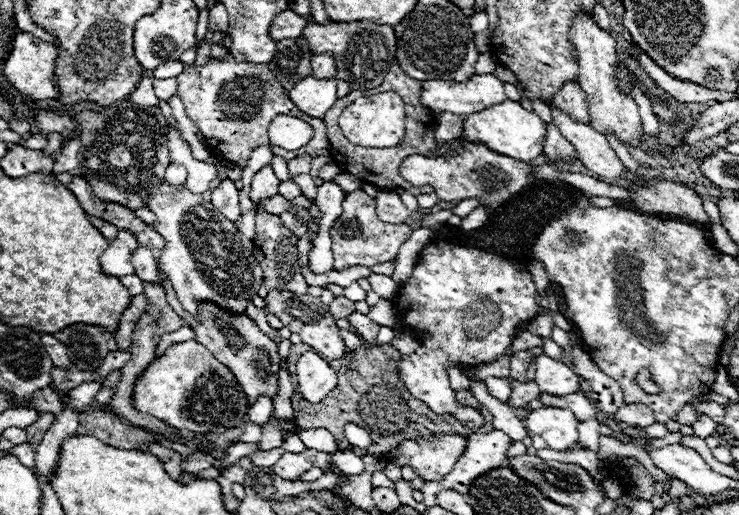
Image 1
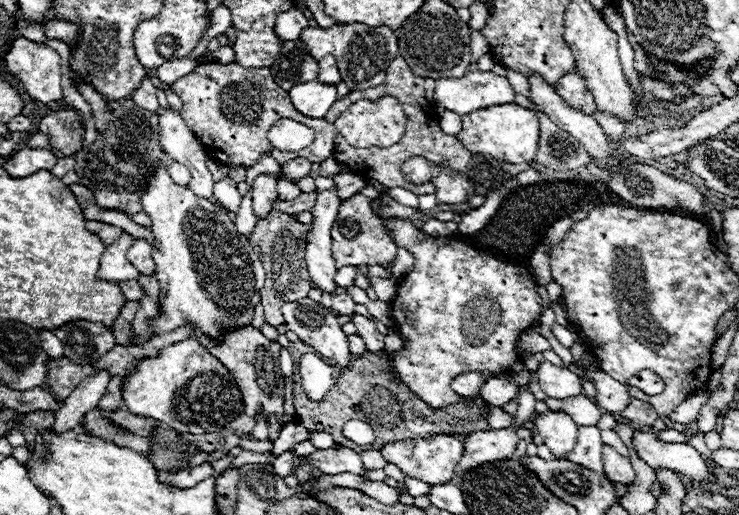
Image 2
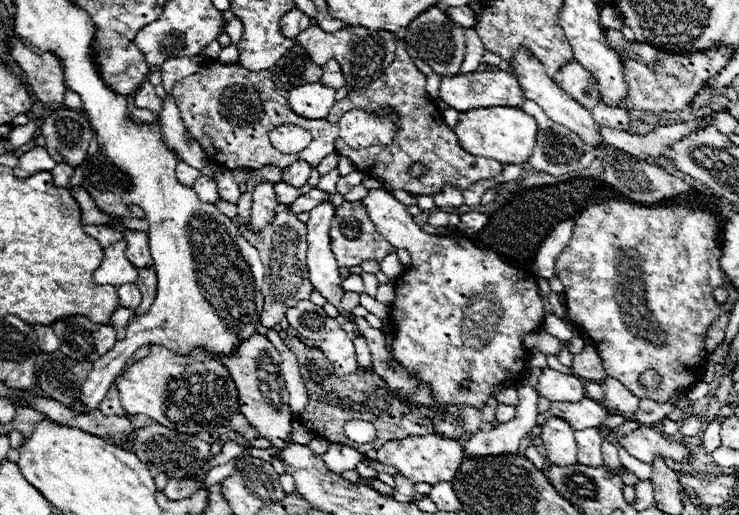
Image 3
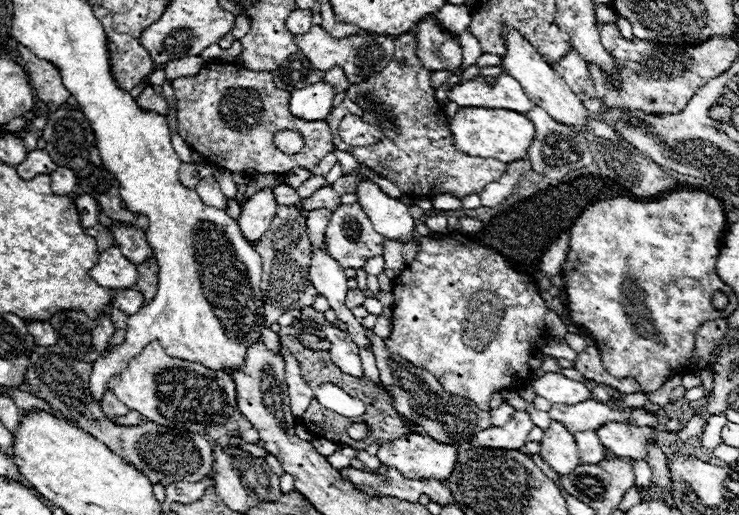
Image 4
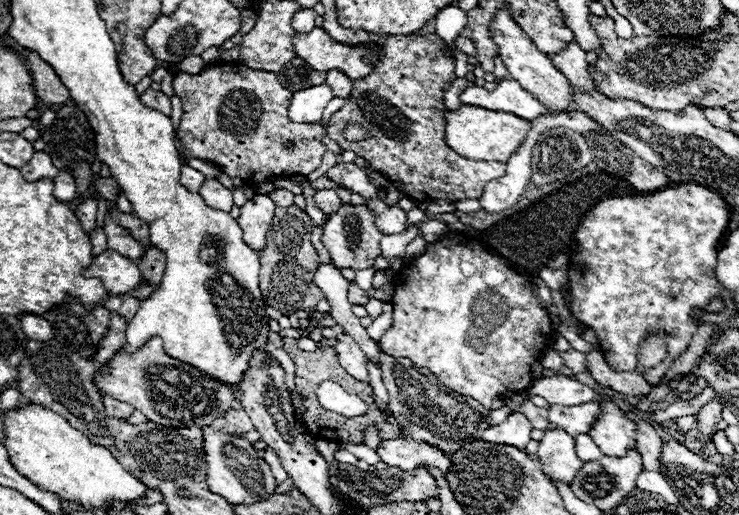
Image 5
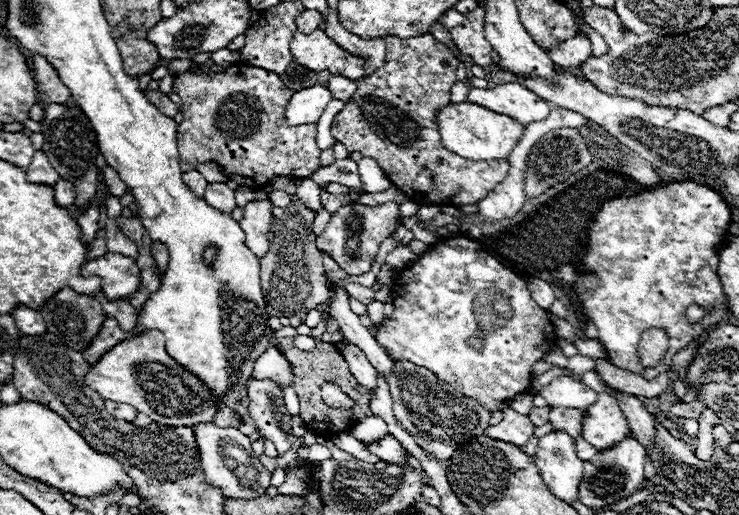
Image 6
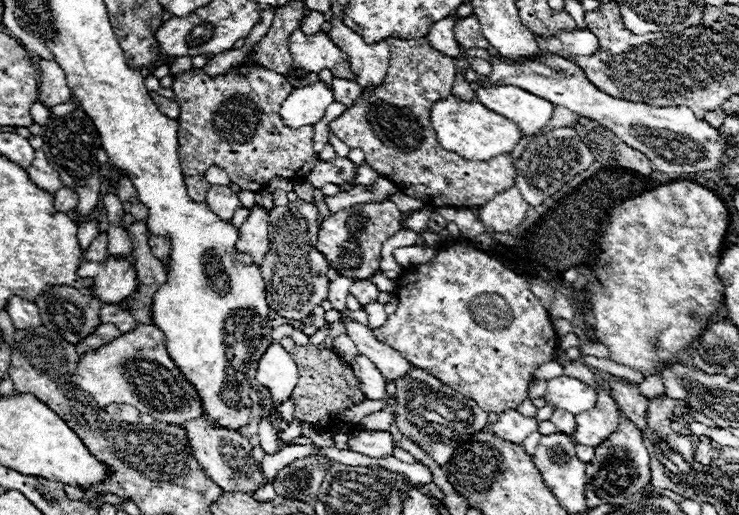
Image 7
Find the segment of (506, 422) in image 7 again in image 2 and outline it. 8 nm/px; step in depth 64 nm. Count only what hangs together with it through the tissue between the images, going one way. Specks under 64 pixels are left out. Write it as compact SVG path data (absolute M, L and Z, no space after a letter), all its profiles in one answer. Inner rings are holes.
M518 386L518 414L514 418L516 424L526 424L526 422L532 422L532 414L534 412L534 404L536 404L536 398L532 396L532 392L528 390L528 386ZM500 428L500 430L482 430L472 432L464 442L464 454L462 462L458 464L456 474L462 476L466 470L482 464L482 462L494 462L498 458L512 458L518 444L518 432L516 428Z

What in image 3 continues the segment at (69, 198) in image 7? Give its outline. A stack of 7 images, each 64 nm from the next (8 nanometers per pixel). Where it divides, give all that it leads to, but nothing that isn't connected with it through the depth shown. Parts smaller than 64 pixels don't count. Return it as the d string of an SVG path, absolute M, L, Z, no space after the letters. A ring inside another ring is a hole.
M56 164L56 168L54 168L50 174L52 174L54 186L70 188L70 178L72 178L72 174L74 174L74 168L72 168L72 166L66 166L66 164Z

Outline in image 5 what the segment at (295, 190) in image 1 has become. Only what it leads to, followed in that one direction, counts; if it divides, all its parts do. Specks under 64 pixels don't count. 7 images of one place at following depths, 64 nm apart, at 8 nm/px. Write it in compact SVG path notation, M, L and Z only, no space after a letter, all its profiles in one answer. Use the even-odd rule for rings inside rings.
M272 190L268 196L270 196L270 198L274 200L274 204L280 206L280 208L286 208L286 206L292 206L292 204L294 204L294 194L288 192L288 190Z

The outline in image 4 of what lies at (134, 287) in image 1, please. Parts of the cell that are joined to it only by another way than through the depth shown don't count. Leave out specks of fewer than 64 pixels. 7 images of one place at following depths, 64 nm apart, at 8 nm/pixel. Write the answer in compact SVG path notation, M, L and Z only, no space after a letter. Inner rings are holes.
M132 288L130 290L118 290L118 294L114 296L110 306L114 306L114 308L126 312L128 316L132 316L132 314L136 314L140 310L142 300L144 298L142 298L142 294L138 290L132 290Z

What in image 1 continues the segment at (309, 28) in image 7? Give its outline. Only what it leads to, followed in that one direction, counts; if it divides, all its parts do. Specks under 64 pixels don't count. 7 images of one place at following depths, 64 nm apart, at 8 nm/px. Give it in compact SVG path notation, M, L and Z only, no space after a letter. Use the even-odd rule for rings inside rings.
M284 10L282 14L278 14L278 18L274 18L270 26L270 38L274 38L274 42L282 38L300 38L306 24L308 22L304 16L292 10Z

